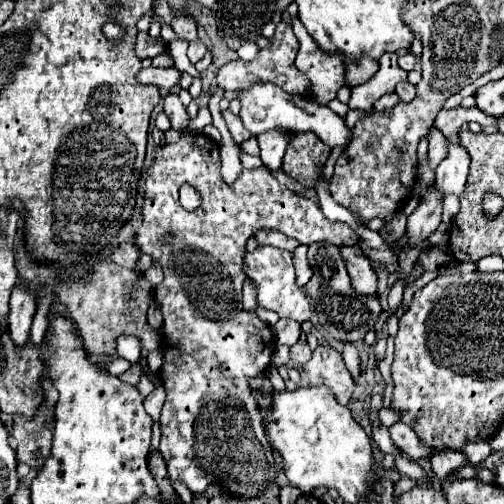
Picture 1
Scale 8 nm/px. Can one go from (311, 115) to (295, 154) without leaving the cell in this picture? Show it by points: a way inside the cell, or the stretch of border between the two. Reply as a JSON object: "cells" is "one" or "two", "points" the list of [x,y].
{"cells":"two","points":[[288,134],[297,132],[305,133],[306,131],[313,131],[317,135],[317,138],[321,139],[322,143],[330,147],[331,150]]}

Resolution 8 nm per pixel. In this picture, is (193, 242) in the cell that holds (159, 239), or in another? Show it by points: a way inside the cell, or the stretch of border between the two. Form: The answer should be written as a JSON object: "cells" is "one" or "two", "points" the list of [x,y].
{"cells":"one","points":[[176,242]]}

